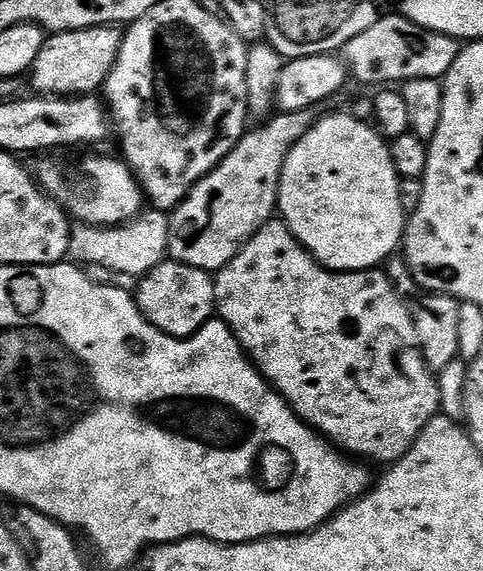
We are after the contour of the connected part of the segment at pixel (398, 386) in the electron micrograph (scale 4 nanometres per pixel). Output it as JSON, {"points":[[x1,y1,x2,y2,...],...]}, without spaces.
{"points":[[271,219,261,225,242,246,242,250,222,269,217,270,214,277,214,308,217,316,236,335,255,369,270,382,272,388,294,408,294,413,301,421,306,422,316,433,322,434,331,445,347,455,370,461,386,461,393,463,401,459,416,443,418,436,428,427,433,417,440,413,440,391,438,378,427,367,420,347,420,339,416,335,416,323,412,323,412,315,404,307,404,303,396,295,392,283,381,268,361,269,359,273,336,273,319,265,292,235,292,231,281,219]]}

